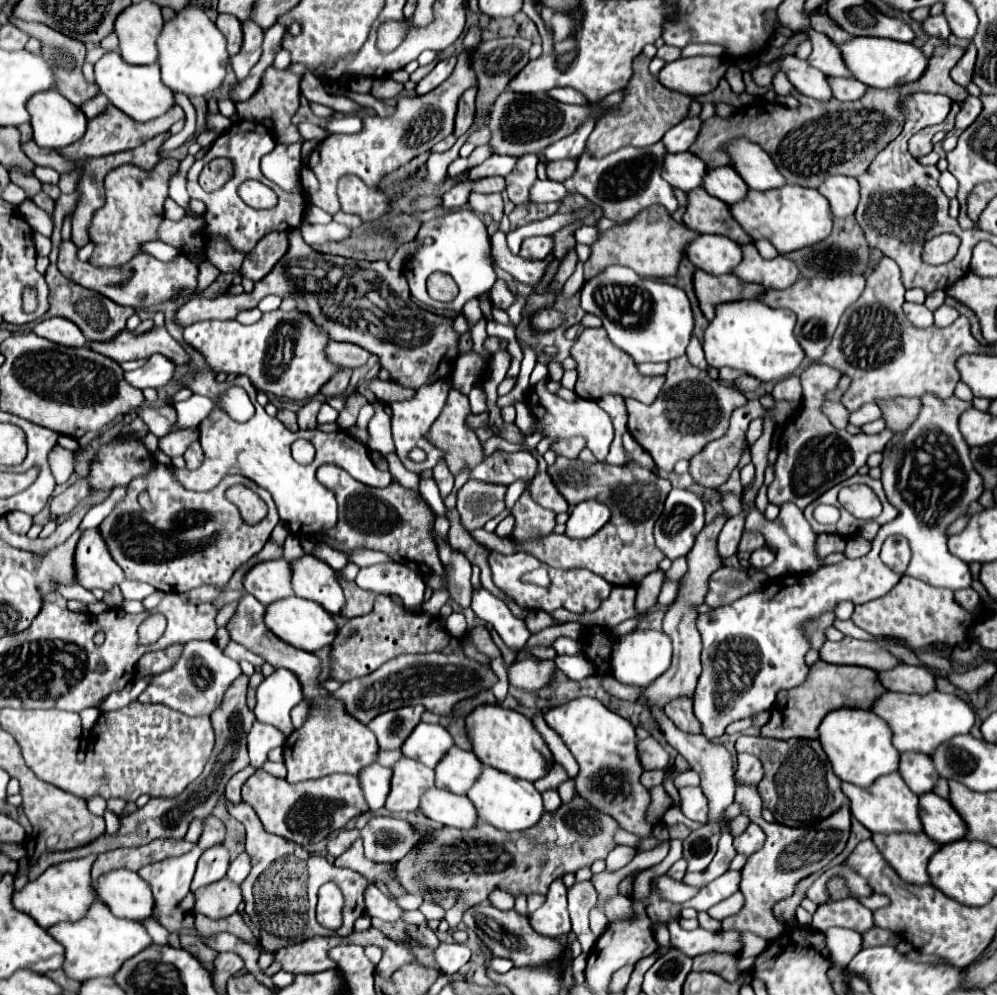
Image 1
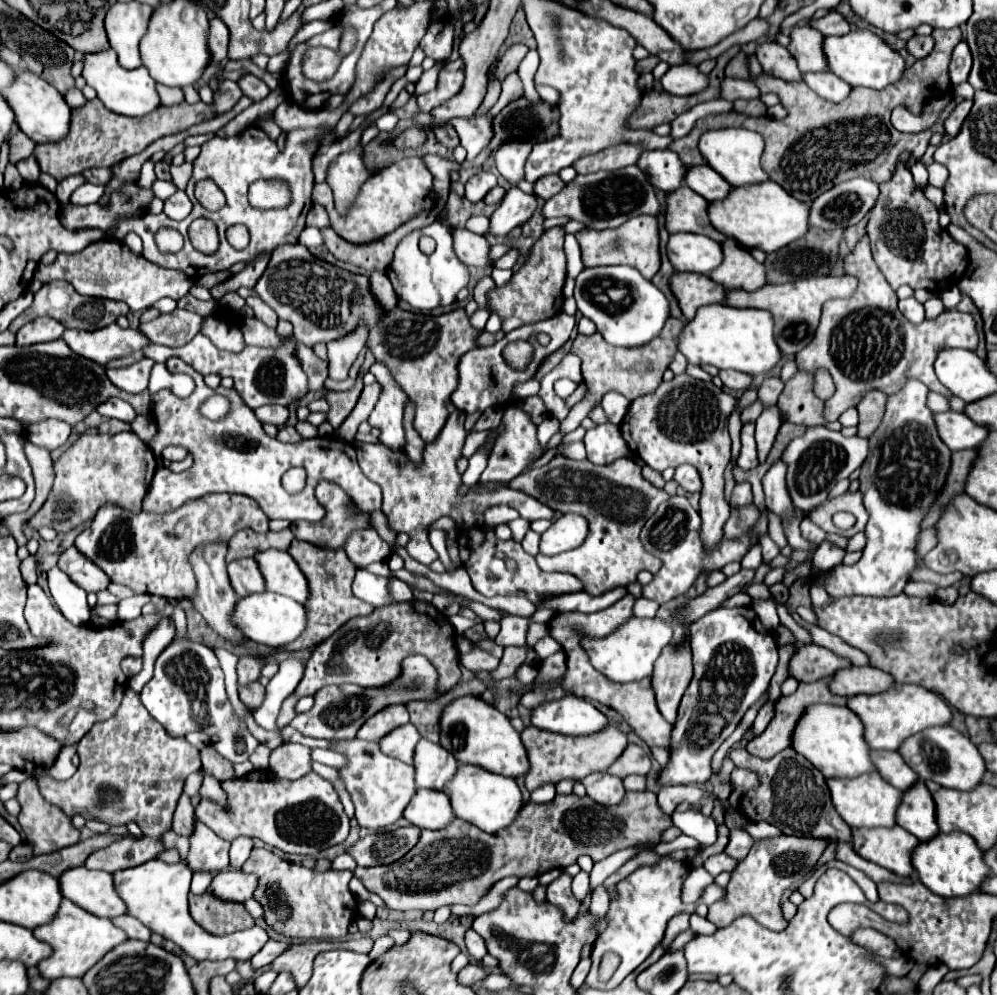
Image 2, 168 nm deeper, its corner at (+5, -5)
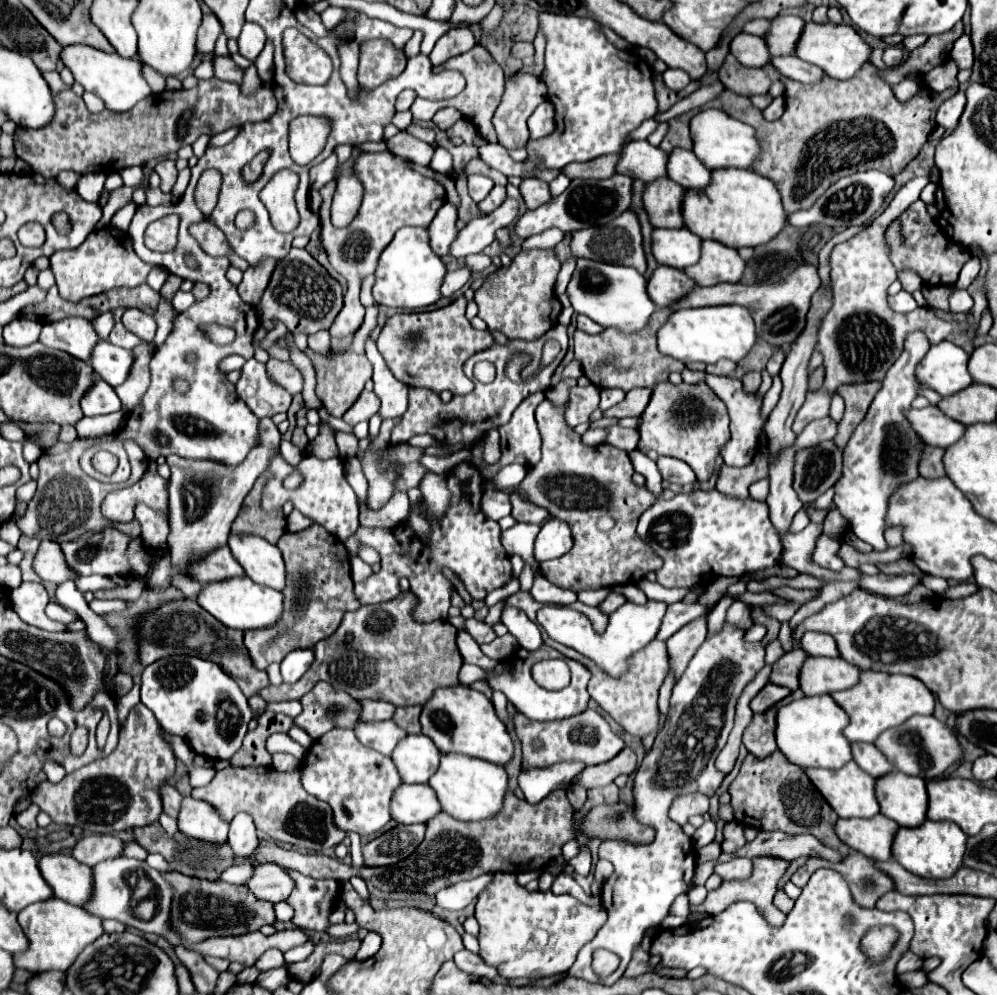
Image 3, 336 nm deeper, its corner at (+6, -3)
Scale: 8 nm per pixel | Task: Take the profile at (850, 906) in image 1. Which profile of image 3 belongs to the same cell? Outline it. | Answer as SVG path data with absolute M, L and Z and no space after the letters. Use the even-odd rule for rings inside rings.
M904 952L902 960L898 960L896 972L902 974L902 972L908 972L908 970L920 970L920 968L922 968L922 958L918 958L918 956L912 954L912 952Z

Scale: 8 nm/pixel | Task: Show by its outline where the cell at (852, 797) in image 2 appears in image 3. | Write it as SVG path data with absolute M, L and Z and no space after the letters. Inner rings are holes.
M848 762L840 770L808 768L806 774L814 782L814 786L820 788L820 794L826 798L826 802L836 810L840 818L872 818L880 812L880 804L876 800L876 780L868 776L868 772L858 768L854 762Z

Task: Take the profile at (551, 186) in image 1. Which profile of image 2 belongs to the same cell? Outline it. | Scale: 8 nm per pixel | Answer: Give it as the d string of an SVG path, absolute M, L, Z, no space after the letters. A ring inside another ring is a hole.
M517 186L507 190L503 202L495 208L489 218L487 236L505 236L515 226L525 224L537 208L537 196L525 194Z

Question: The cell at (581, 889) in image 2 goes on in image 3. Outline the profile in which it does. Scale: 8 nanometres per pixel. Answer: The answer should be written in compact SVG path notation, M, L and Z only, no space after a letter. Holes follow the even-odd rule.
M582 848L582 852L576 858L570 860L570 866L574 868L576 874L588 876L588 872L590 872L590 852L586 848Z

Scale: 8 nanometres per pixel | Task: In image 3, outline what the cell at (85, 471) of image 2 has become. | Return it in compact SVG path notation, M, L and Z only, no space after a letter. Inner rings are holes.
M106 434L106 436L96 436L96 438L78 436L72 442L56 442L52 448L48 448L38 458L38 466L40 466L38 490L36 490L32 502L28 504L24 516L14 518L14 522L18 524L22 534L36 536L40 540L50 538L56 542L68 542L68 540L76 540L88 532L100 532L102 528L114 527L132 538L140 535L141 525L135 518L129 523L112 522L112 520L104 518L100 504L102 504L104 496L110 494L112 490L132 486L144 476L144 472L148 468L148 460L146 460L142 448L134 440L124 440L124 450L128 452L128 458L132 464L132 476L124 484L102 484L80 468L80 456L84 454L84 450L98 444L100 440L114 440L114 438L116 438L116 434Z

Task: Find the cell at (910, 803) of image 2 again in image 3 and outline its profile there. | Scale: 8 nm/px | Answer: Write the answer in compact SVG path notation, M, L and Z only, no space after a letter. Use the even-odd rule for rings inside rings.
M892 772L876 780L880 812L904 828L918 828L926 820L926 782L902 772Z

